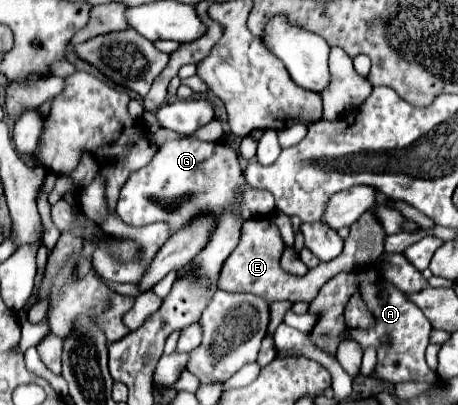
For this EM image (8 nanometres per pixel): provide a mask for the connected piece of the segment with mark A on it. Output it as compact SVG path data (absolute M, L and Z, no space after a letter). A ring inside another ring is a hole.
M373 265L359 271L337 273L309 303L309 313L317 315L317 323L309 333L309 339L317 349L335 357L337 347L347 339L359 343L363 351L373 347L377 351L377 367L373 371L377 381L397 385L407 381L429 383L439 379L425 363L431 323L403 291L387 283L385 277L381 279L381 273ZM385 337L389 337L389 341L381 341Z

